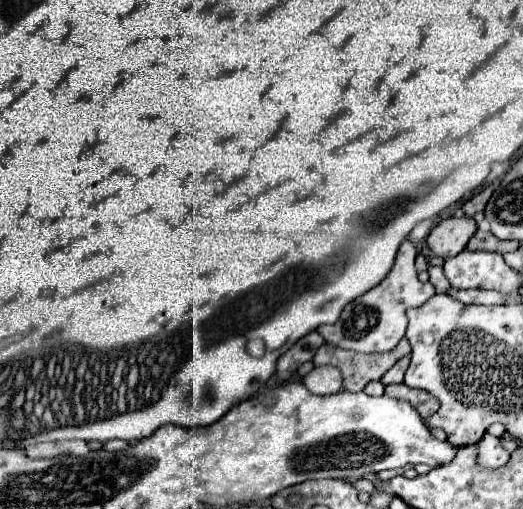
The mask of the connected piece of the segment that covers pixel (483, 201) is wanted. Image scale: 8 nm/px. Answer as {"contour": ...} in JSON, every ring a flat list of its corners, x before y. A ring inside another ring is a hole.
{"contour":[[489,185,489,187,481,189,477,195,473,195,469,201,465,201,465,203,463,203,463,211,465,211,465,215,471,217,471,219,475,219,477,223,481,223,481,221,483,221,485,205,487,205,487,201,489,201,493,189,495,189,495,187]]}

